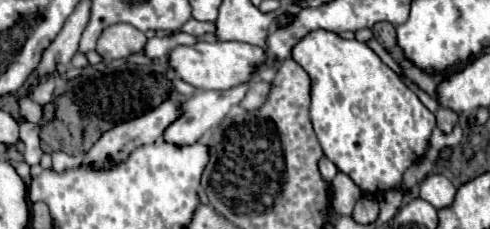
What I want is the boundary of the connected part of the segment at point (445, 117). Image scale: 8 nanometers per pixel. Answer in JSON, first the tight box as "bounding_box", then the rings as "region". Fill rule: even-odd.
{"bounding_box":[436,106,458,132],"region":[[[440,106],[438,112],[436,112],[436,122],[438,122],[438,128],[440,128],[440,130],[452,132],[452,128],[454,128],[456,122],[458,122],[458,114],[456,114],[454,110],[450,110],[450,108]]]}

